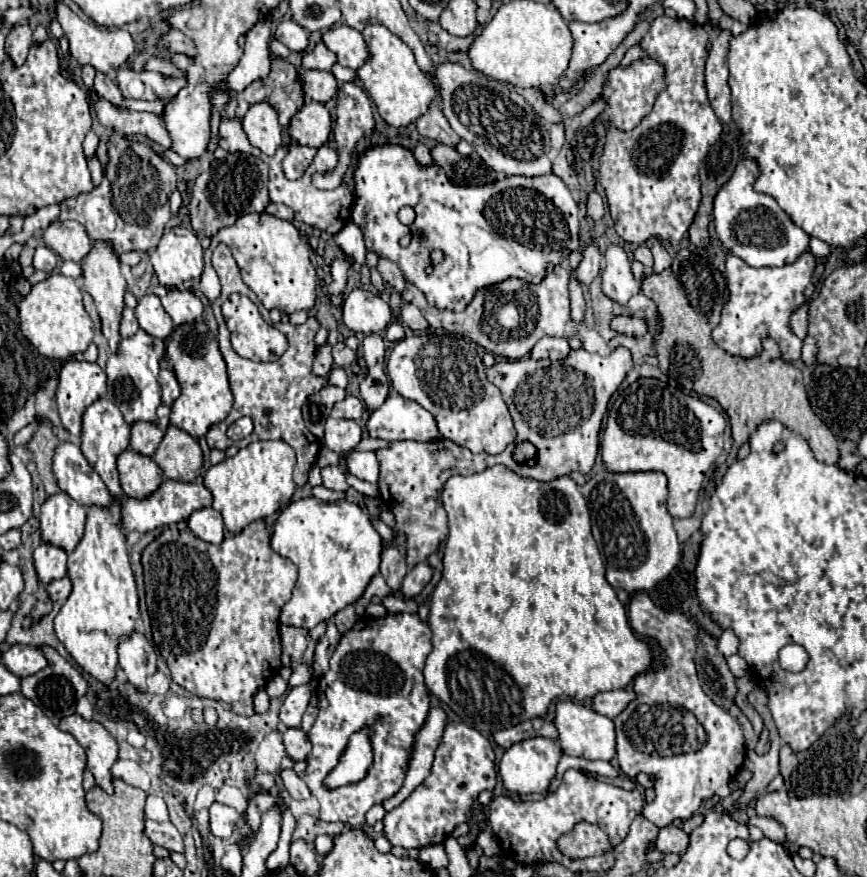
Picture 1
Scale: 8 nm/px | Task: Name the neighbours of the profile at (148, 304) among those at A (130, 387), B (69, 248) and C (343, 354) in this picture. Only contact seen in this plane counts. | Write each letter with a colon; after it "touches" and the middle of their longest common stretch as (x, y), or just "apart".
A: touches (152, 335)
B: apart
C: apart

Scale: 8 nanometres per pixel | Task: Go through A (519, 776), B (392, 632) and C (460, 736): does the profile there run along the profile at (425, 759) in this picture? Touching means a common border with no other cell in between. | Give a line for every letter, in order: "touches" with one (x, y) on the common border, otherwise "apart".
A: apart
B: touches (410, 756)
C: touches (427, 775)

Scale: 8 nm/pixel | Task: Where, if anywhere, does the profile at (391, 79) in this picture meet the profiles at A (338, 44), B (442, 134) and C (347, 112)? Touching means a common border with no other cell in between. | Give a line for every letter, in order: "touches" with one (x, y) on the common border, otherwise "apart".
A: touches (369, 50)
B: touches (425, 113)
C: touches (368, 96)

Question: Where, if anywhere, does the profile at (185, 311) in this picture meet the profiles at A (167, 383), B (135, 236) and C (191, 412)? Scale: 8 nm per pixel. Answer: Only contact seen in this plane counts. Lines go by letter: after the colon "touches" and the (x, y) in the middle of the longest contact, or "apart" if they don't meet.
A: apart
B: apart
C: touches (188, 322)

